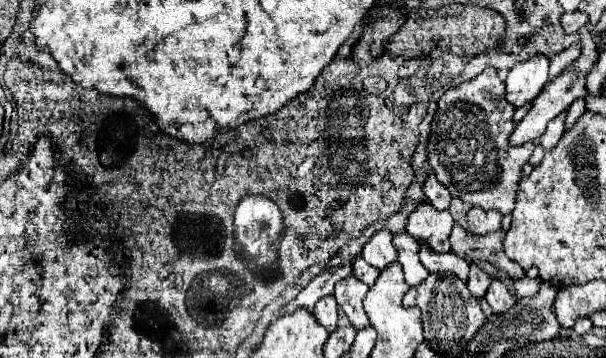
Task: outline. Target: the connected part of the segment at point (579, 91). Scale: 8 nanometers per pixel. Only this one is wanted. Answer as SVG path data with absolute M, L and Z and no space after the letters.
M569 65L559 77L549 81L547 87L543 87L543 91L533 101L531 111L523 117L523 121L517 123L511 135L511 143L521 145L525 141L539 139L545 133L549 121L565 113L575 99L587 95L585 91L587 75L589 73L577 75L573 65Z

